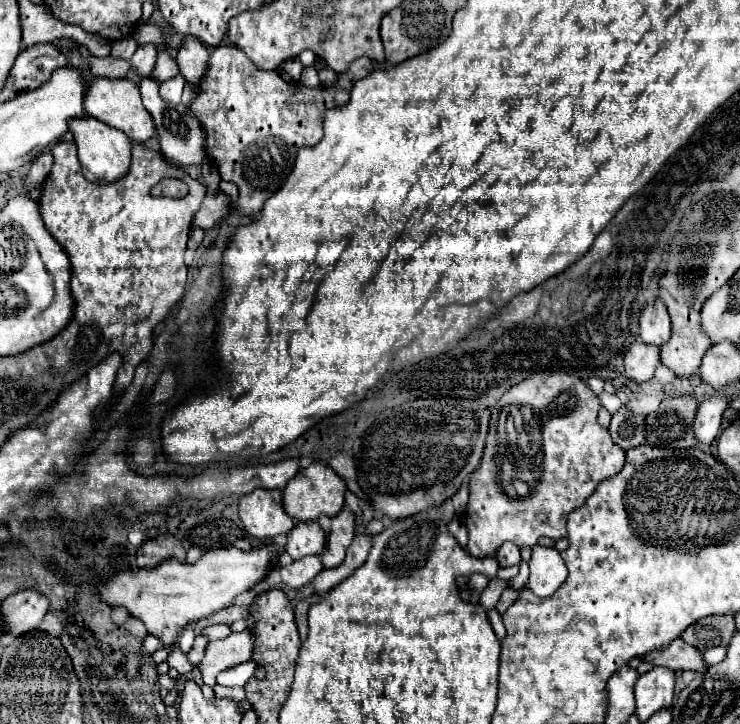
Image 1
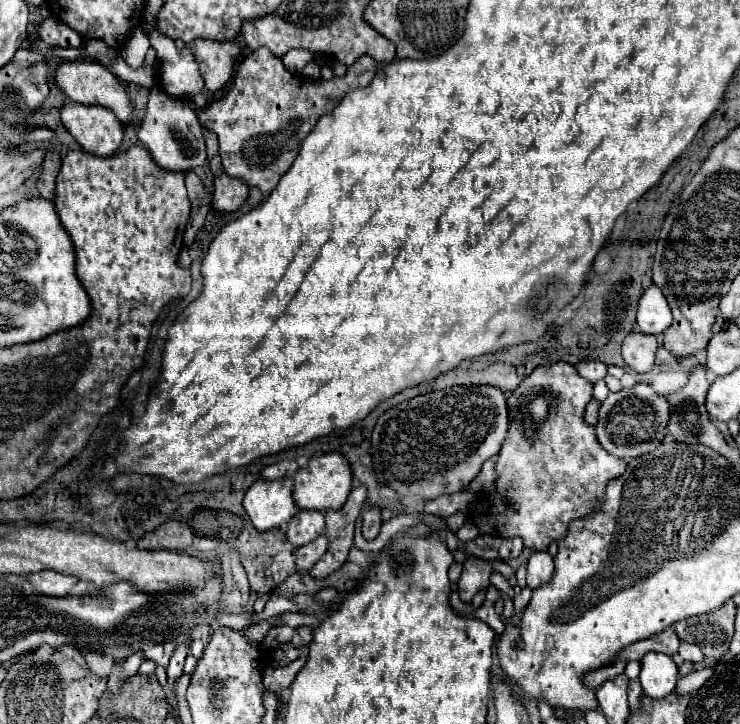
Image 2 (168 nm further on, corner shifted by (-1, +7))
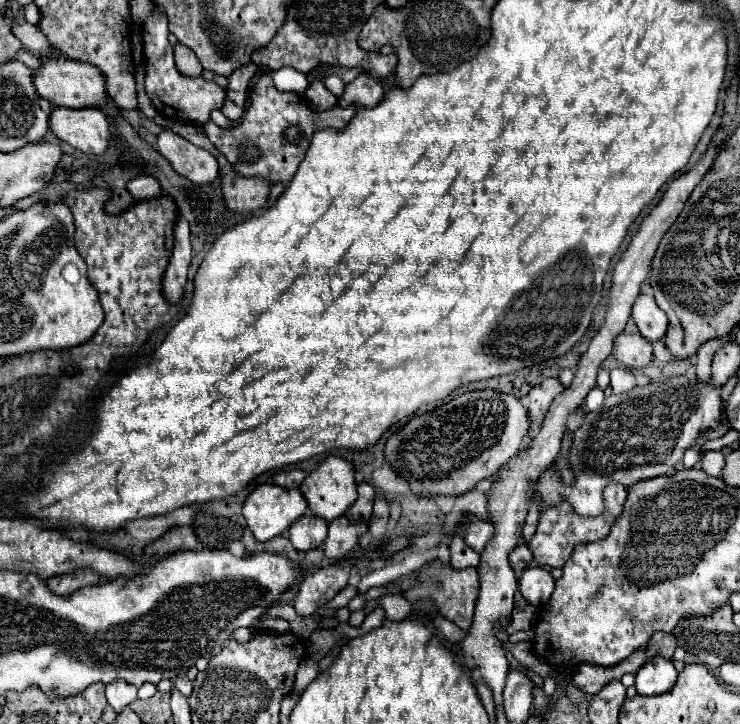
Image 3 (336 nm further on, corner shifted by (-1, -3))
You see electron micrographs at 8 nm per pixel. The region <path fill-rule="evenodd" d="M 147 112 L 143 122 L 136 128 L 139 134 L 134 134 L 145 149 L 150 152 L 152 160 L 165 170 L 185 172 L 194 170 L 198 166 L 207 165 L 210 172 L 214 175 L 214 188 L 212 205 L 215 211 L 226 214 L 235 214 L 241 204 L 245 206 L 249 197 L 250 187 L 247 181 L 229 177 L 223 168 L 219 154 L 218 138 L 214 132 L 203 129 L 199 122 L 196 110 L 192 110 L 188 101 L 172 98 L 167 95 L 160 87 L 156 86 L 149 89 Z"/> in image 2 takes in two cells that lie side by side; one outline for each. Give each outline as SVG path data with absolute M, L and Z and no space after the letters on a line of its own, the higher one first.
M158 86L149 89L148 95L147 112L143 122L136 128L139 134L134 136L140 140L145 149L148 149L152 160L160 168L183 173L207 165L204 129L196 110L190 108L188 101L169 97Z
M204 129L204 140L207 153L207 167L214 175L212 205L215 211L235 214L241 204L245 206L249 197L250 187L247 181L229 177L223 168L219 154L218 138L214 132Z

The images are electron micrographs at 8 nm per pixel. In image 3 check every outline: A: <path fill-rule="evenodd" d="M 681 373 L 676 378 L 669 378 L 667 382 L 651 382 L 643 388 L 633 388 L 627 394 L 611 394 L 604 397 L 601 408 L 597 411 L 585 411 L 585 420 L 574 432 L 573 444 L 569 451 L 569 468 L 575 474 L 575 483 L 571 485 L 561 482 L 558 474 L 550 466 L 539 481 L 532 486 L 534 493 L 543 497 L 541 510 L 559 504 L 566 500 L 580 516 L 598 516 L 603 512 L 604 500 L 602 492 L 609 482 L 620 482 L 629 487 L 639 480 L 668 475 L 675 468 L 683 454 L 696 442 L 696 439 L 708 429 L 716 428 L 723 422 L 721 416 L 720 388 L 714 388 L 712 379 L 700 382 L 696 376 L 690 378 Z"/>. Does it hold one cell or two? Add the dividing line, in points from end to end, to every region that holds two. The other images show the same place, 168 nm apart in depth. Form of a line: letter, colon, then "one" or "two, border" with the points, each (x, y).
A: one

